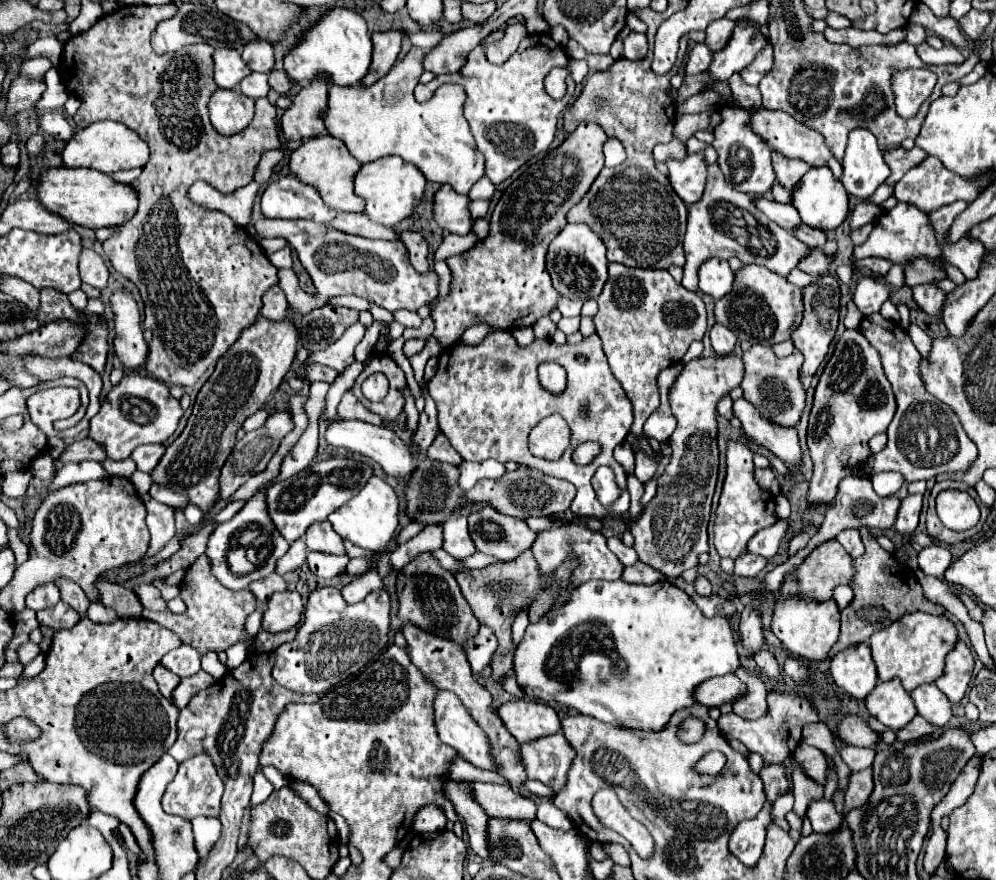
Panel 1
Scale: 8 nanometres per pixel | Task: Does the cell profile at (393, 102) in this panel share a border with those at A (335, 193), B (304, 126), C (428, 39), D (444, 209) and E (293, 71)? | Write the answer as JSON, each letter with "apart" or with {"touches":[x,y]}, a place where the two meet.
{"A":{"touches":[346,147]},"B":{"touches":[326,107]},"C":{"touches":[420,47]},"D":{"touches":[454,189]},"E":{"touches":[343,85]}}

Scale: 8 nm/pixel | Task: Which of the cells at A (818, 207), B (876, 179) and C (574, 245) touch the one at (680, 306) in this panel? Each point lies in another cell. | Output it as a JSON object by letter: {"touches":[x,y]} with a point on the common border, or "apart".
{"A":"apart","B":"apart","C":{"touches":[605,281]}}

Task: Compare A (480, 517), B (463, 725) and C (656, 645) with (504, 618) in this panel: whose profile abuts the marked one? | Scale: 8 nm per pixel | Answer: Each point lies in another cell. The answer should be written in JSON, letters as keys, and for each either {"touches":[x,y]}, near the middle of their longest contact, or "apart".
{"A":{"touches":[516,556]},"B":"apart","C":{"touches":[513,659]}}

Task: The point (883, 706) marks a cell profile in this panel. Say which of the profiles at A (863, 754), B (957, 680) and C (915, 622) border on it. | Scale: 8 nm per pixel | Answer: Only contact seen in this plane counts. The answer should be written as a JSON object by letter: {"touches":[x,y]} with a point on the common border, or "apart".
{"A":"apart","B":"apart","C":{"touches":[898,679]}}

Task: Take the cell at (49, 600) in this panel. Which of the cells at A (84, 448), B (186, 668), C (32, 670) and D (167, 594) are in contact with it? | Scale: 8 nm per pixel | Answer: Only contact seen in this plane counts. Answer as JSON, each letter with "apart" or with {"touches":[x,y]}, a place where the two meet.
{"A":"apart","B":"apart","C":"apart","D":"apart"}

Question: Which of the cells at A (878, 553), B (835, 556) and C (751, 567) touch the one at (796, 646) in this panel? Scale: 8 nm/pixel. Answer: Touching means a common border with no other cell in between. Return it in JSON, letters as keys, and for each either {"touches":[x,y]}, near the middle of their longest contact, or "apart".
{"A":{"touches":[837,637]},"B":{"touches":[805,596]},"C":"apart"}

